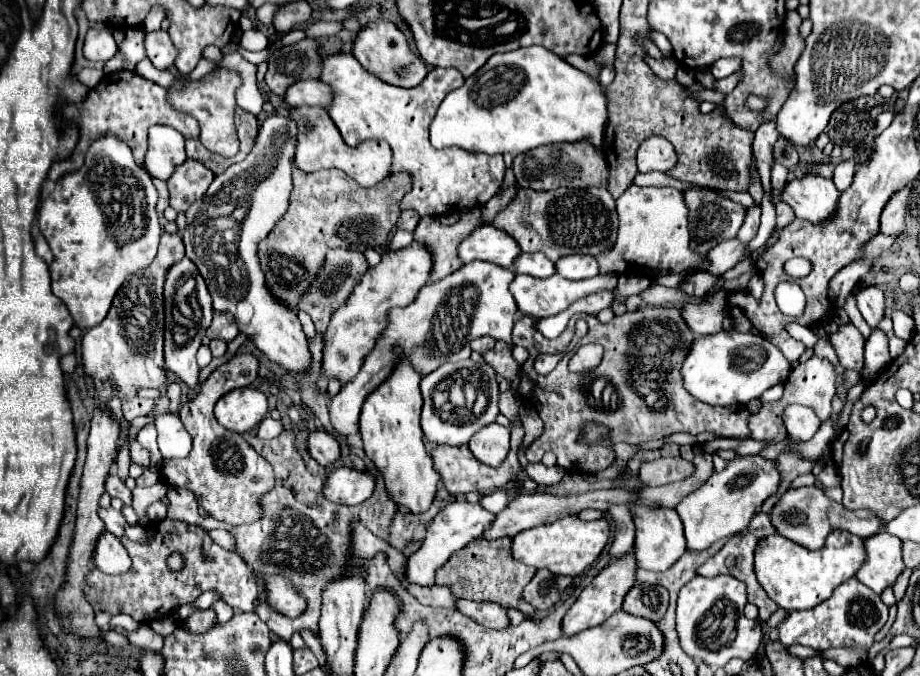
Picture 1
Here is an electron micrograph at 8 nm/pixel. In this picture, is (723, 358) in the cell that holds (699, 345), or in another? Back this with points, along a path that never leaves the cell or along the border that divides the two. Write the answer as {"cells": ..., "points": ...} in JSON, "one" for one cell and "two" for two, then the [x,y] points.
{"cells":"one","points":[[708,360]]}

